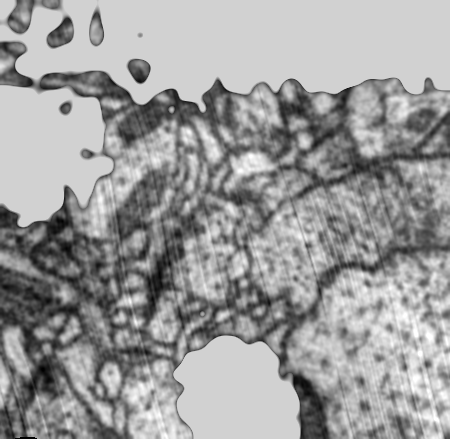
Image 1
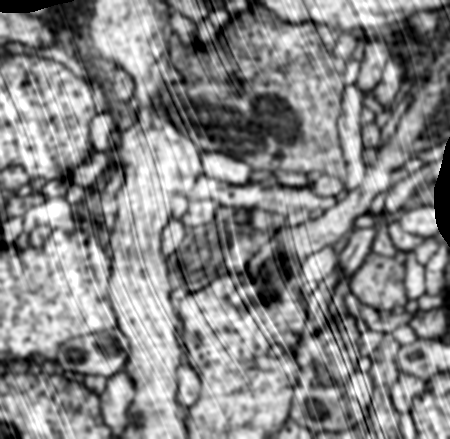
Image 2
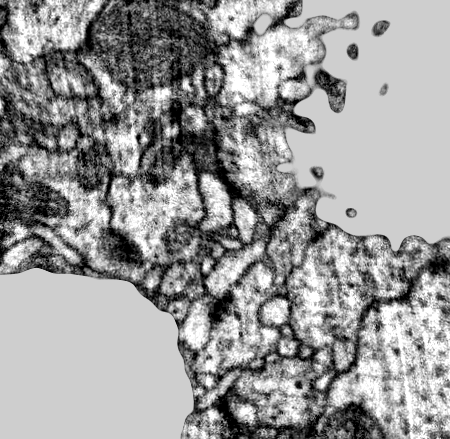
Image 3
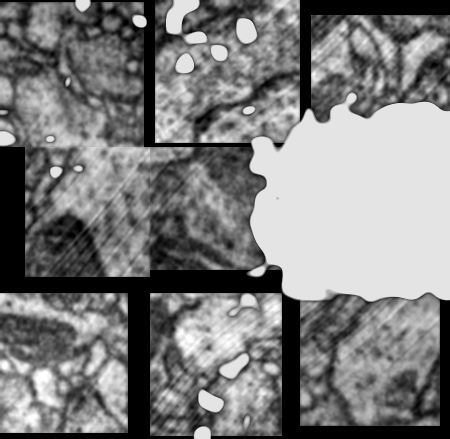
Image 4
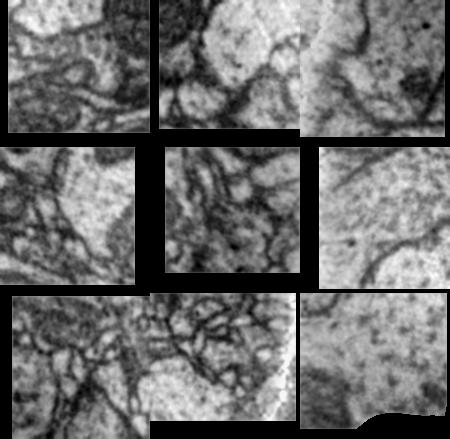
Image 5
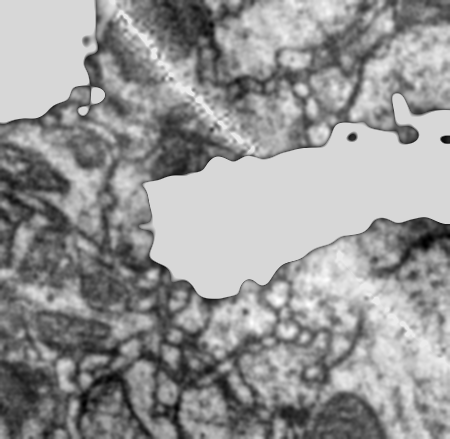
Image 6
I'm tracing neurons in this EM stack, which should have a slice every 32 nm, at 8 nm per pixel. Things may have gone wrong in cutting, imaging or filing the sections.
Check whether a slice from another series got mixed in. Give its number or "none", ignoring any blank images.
2

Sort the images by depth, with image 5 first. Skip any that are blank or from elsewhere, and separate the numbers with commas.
5, 1, 4, 6, 3

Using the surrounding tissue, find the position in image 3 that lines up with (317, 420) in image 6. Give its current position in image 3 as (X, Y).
(324, 434)

